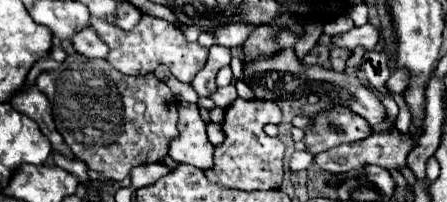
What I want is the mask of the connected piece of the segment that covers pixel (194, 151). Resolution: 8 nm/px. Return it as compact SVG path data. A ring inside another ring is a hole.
M182 100L178 106L178 112L180 112L180 120L178 120L180 136L172 140L168 156L176 164L190 164L200 170L212 168L214 146L206 136L206 124L200 118L198 106Z

